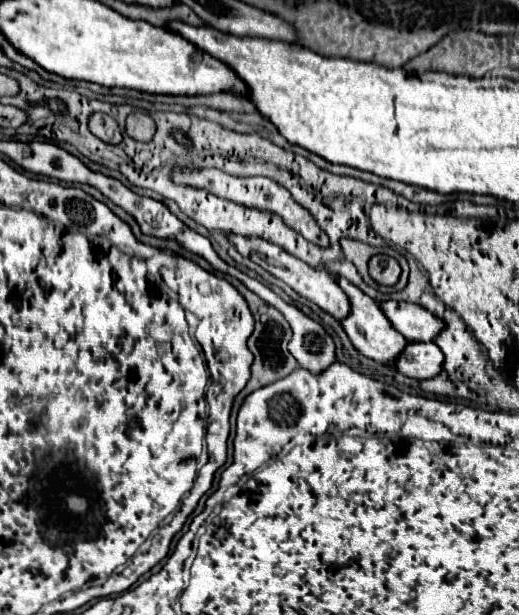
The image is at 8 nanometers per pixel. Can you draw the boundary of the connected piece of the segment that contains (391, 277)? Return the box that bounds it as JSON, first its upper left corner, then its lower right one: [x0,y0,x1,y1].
[370,254,400,286]

